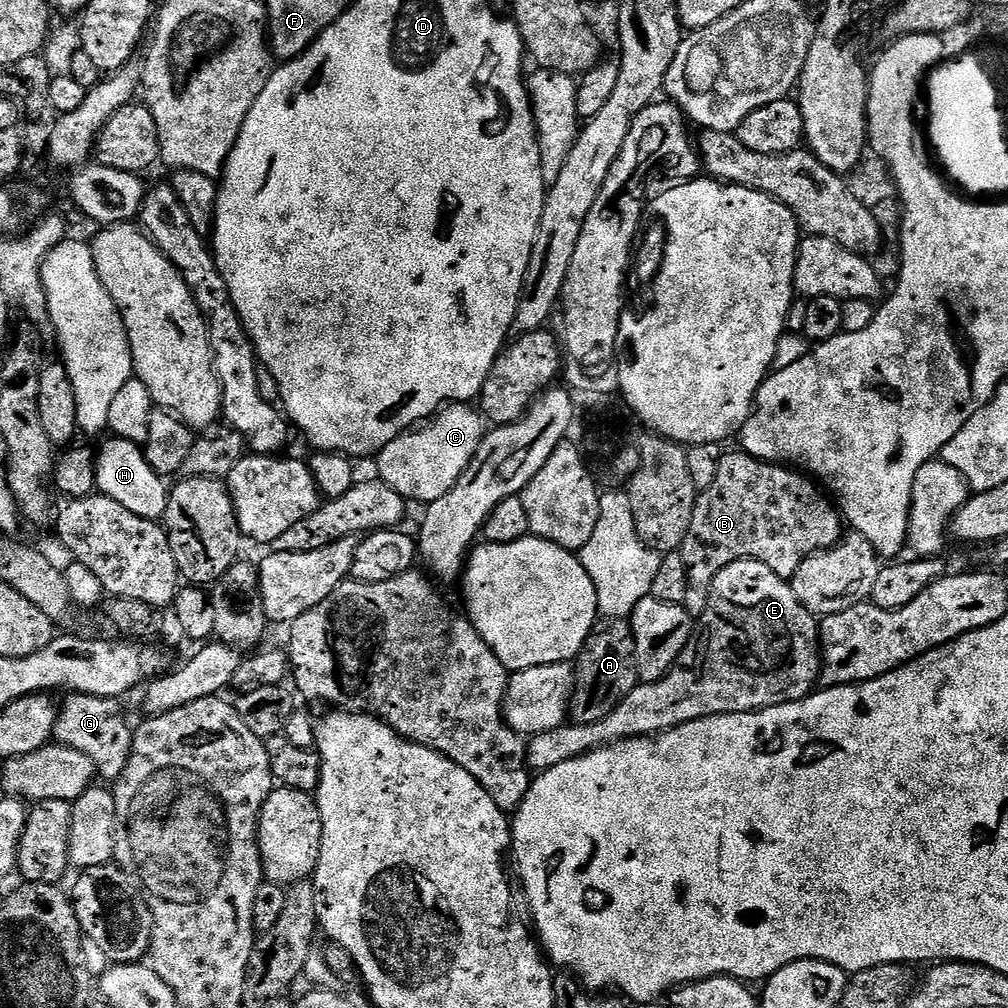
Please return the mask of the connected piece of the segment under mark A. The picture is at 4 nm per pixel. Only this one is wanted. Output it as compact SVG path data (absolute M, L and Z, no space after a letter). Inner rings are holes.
M610 620L603 626L604 629L601 627L588 637L578 657L570 705L570 720L574 724L602 722L640 683L631 623L628 620Z

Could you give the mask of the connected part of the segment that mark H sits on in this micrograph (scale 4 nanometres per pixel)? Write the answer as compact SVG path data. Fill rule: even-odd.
M112 436L99 448L96 461L97 491L125 506L132 514L138 514L144 520L163 519L169 493L165 484L165 479L150 467L141 445Z

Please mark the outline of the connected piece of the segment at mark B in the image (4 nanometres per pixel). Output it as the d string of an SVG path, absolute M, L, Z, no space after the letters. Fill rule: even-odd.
M743 450L725 451L714 486L697 495L694 518L680 547L688 571L684 609L693 618L701 616L714 578L736 560L757 560L770 566L774 574L791 578L806 558L835 548L845 532L841 509L813 477L792 466L759 460Z

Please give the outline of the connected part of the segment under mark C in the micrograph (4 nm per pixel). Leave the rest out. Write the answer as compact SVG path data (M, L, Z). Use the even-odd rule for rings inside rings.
M452 402L435 413L423 426L404 432L378 453L379 479L391 486L405 501L421 500L424 506L451 490L471 466L486 435L486 420L468 402ZM425 427L425 428L424 428ZM424 472L437 472L436 484L424 488Z

